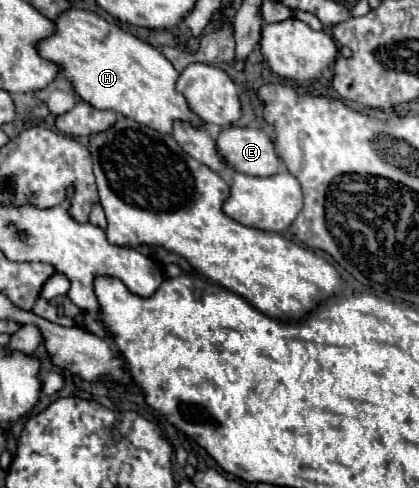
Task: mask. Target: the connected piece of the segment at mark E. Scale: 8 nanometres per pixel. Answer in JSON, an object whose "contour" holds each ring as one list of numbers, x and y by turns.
{"contour":[[224,127,216,139,224,163,240,173,268,177,280,169,272,139,254,127]]}

